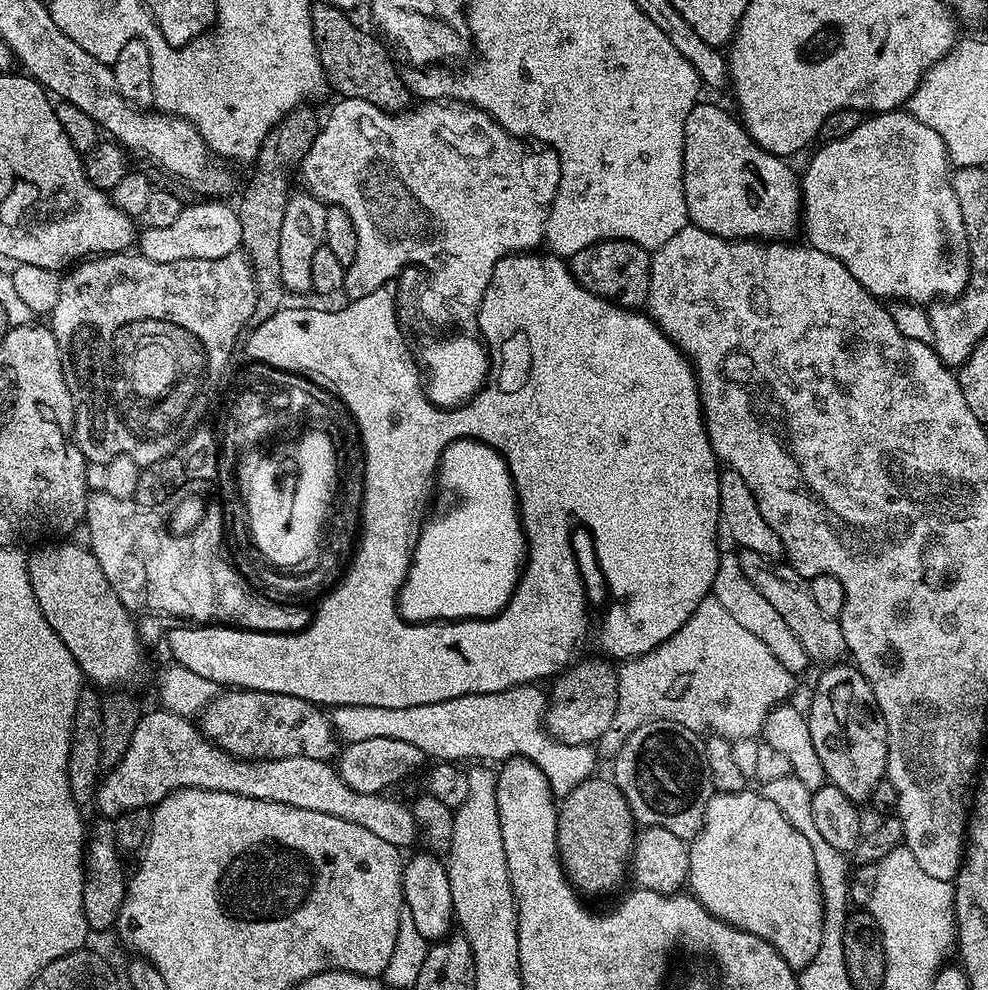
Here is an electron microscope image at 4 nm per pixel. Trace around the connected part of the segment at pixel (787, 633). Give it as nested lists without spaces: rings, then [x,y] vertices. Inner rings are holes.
[[[721,555],[718,572],[714,574],[711,595],[718,602],[722,602],[722,606],[726,606],[726,611],[745,630],[750,630],[750,634],[754,634],[754,638],[762,638],[762,642],[766,642],[766,647],[770,649],[770,654],[774,654],[774,658],[778,658],[778,662],[782,662],[782,666],[786,666],[789,670],[809,667],[810,661],[806,650],[802,650],[802,642],[798,642],[798,638],[794,638],[792,631],[783,622],[774,618],[770,602],[766,602],[766,598],[762,598],[762,594],[758,594],[758,590],[754,590],[754,586],[746,578],[746,574],[742,574],[742,566],[735,555]]]

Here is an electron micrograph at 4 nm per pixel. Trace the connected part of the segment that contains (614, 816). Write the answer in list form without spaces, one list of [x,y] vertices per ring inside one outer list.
[[[593,778],[583,780],[570,794],[559,801],[556,814],[556,847],[560,854],[560,862],[569,880],[581,893],[608,892],[626,880],[626,865],[632,855],[632,845],[636,842],[638,825],[632,818],[632,811],[626,798],[611,780]]]

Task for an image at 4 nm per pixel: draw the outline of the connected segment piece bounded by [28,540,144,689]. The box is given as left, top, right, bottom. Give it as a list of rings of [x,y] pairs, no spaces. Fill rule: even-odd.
[[[70,540],[47,544],[28,556],[31,589],[43,617],[75,656],[81,675],[95,687],[104,689],[132,681],[144,660],[144,646],[140,643],[133,615],[106,581],[90,550]]]

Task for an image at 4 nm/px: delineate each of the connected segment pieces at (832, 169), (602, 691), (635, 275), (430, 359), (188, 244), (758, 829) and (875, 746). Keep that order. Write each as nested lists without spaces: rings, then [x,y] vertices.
[[[897,110],[895,112],[877,112],[861,119],[858,130],[846,134],[846,138],[830,140],[819,145],[821,148],[812,156],[808,169],[802,172],[800,181],[800,199],[802,201],[802,232],[808,235],[807,243],[811,247],[822,250],[822,254],[830,254],[830,258],[838,258],[854,278],[870,293],[884,302],[911,302],[917,306],[928,306],[941,298],[955,298],[964,291],[968,278],[972,273],[972,259],[968,253],[966,226],[962,222],[962,206],[958,206],[958,194],[954,194],[954,186],[950,175],[948,151],[935,128],[926,126],[926,122],[918,122],[911,112]]]
[[[580,660],[568,665],[551,681],[546,696],[546,727],[563,744],[595,745],[614,718],[618,706],[618,672],[604,660]]]
[[[603,240],[586,250],[578,250],[570,258],[572,276],[595,296],[602,296],[629,310],[640,310],[647,305],[650,294],[652,258],[649,249],[629,240]]]
[[[477,325],[466,326],[462,338],[454,342],[436,344],[426,352],[426,362],[414,362],[417,379],[423,383],[423,394],[438,410],[453,412],[475,403],[482,390],[491,387],[494,357],[490,355],[490,342],[479,335]]]
[[[208,198],[204,204],[189,203],[171,226],[145,227],[138,236],[138,252],[150,262],[178,262],[186,258],[226,258],[241,247],[242,222],[239,211],[219,199]]]
[[[759,791],[713,793],[707,802],[703,826],[695,839],[689,843],[687,883],[691,893],[708,913],[714,914],[719,920],[726,921],[736,928],[746,930],[750,934],[770,942],[770,946],[774,946],[774,950],[778,950],[778,954],[782,954],[784,961],[793,970],[805,968],[814,958],[814,954],[818,952],[818,946],[822,940],[822,926],[824,925],[824,903],[818,886],[818,870],[814,866],[814,852],[808,839],[802,834],[798,834],[798,830],[794,830],[794,826],[790,826],[790,822],[786,822],[786,818],[778,810],[778,806],[774,806],[774,802],[770,802],[765,796],[760,795]]]
[[[837,662],[821,672],[824,673],[812,692],[812,705],[806,708],[810,739],[815,753],[818,754],[827,783],[846,794],[850,801],[871,801],[874,796],[872,791],[879,786],[880,780],[882,784],[888,771],[888,731],[886,722],[876,708],[874,690],[870,690],[870,682],[866,682],[866,678],[851,663]]]

